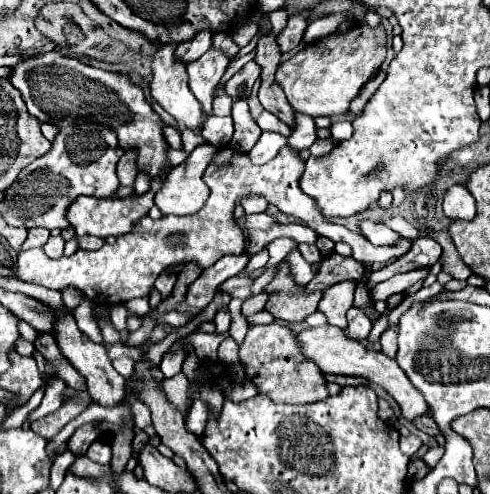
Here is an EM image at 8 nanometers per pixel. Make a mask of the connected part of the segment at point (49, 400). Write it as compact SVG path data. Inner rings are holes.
M53 378L48 381L47 385L40 406L33 410L27 418L29 423L55 412L62 405L62 394L67 389L66 383L60 378Z

